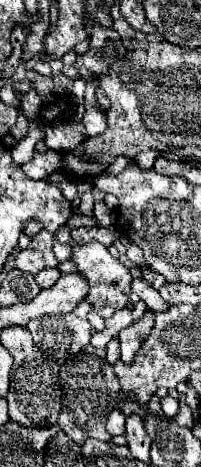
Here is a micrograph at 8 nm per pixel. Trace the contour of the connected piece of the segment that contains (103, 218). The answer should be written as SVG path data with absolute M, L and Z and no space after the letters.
M94 202L94 218L96 218L96 226L110 226L114 222L114 212L104 204L104 202Z

